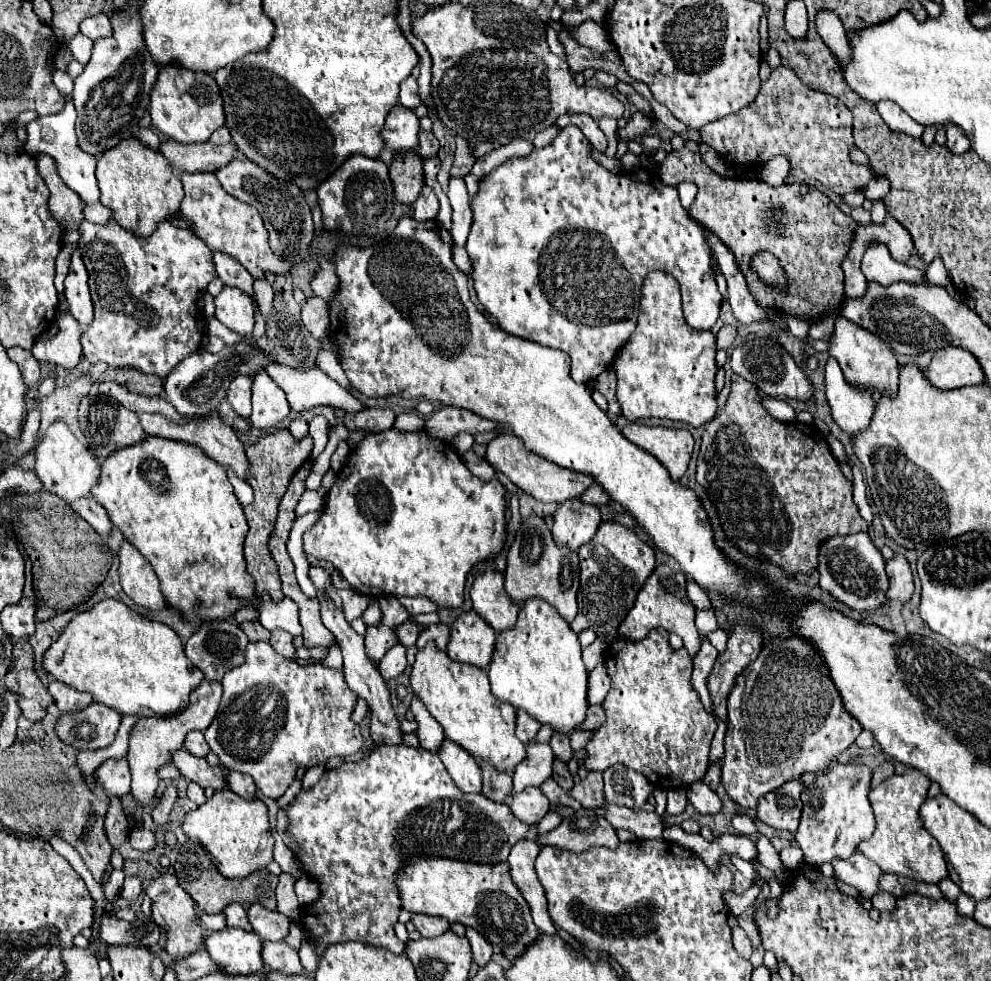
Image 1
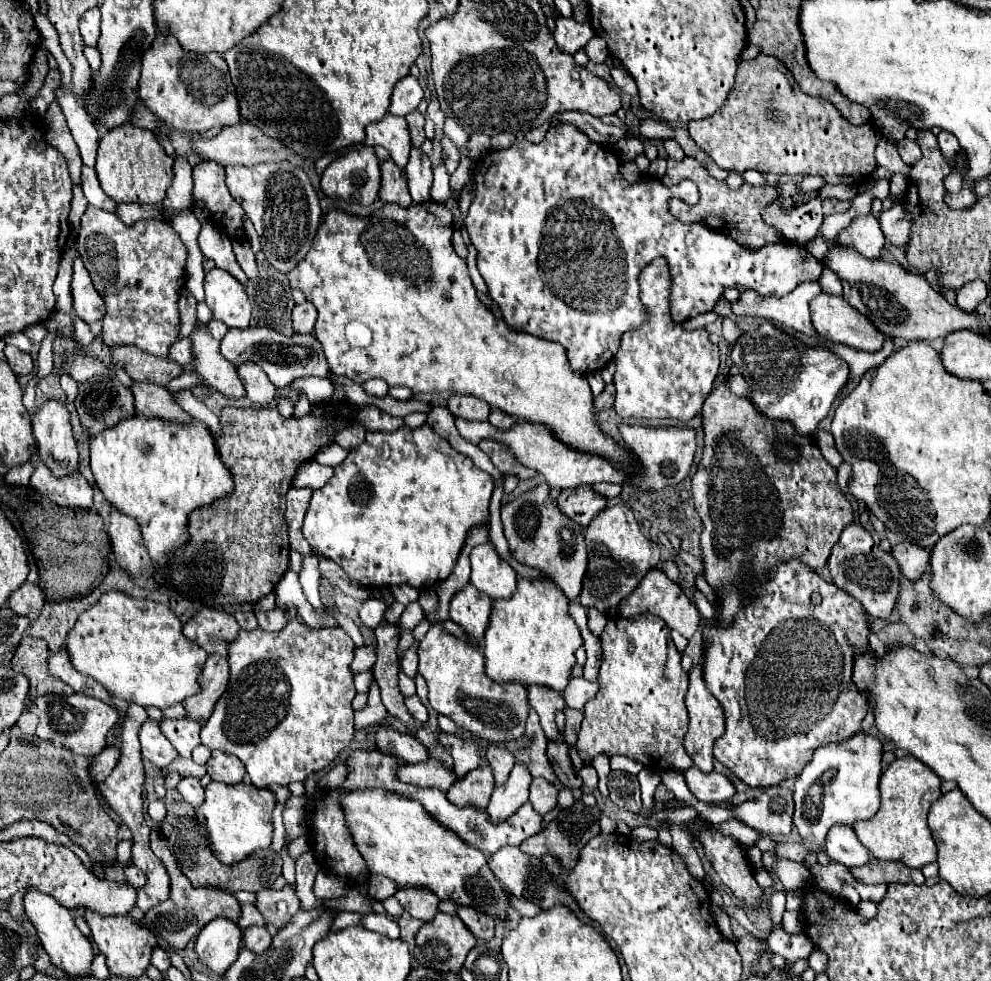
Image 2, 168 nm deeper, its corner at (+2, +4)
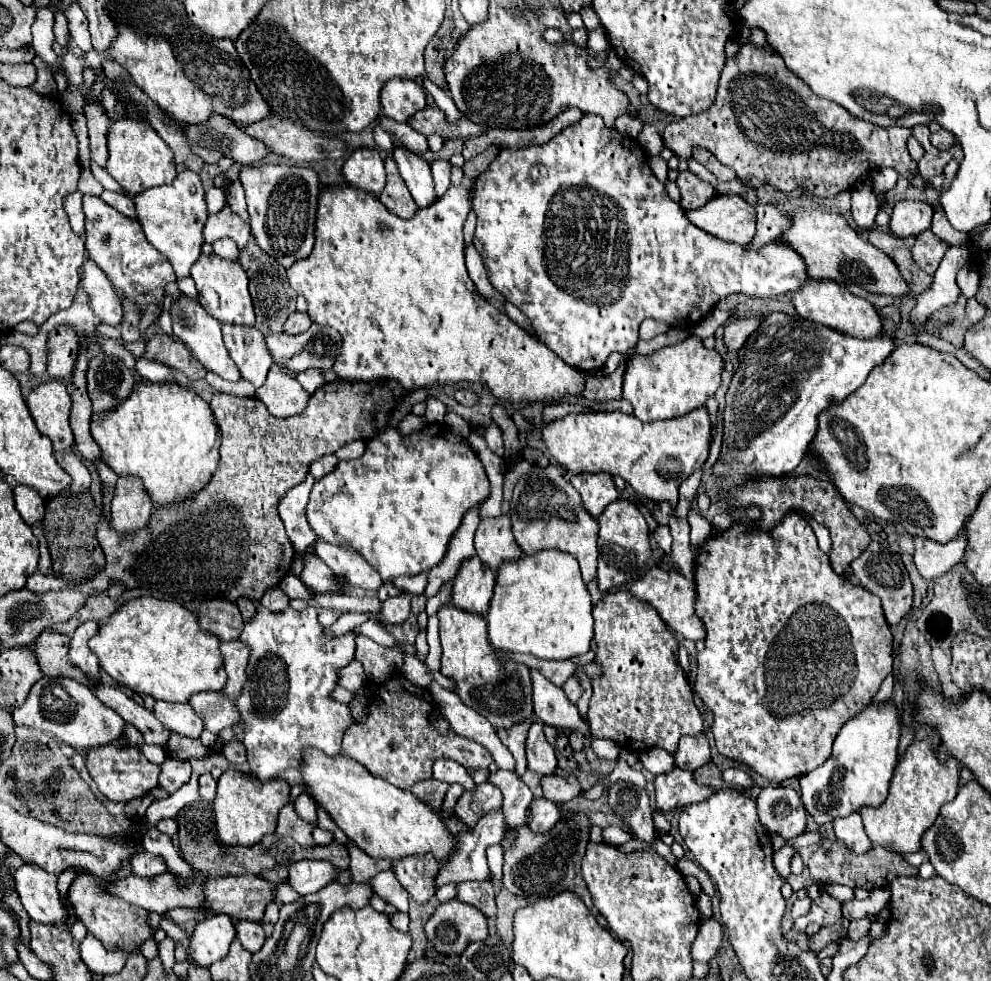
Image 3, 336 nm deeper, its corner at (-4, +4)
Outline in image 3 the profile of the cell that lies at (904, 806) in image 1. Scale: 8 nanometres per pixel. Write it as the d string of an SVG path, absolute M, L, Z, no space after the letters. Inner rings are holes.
M938 735L914 741L906 753L902 755L886 801L878 807L862 807L860 815L864 821L864 829L874 845L882 845L894 853L914 853L920 851L920 839L930 823L936 821L940 807L950 803L958 793L960 779L960 763L956 759L940 761L936 749L940 745Z

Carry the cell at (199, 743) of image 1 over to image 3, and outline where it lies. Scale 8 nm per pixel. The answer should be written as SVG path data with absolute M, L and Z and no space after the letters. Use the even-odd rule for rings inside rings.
M156 701L154 715L166 729L188 735L188 737L200 737L200 731L204 727L202 719L198 719L198 715L190 707L190 703L174 705L174 703L166 703L166 701ZM196 719L198 719L198 723L196 723Z

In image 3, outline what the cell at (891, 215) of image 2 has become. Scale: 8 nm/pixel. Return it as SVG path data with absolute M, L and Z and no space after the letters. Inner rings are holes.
M902 199L894 205L890 227L896 237L900 239L916 237L922 231L930 229L930 223L932 223L932 207L926 201Z

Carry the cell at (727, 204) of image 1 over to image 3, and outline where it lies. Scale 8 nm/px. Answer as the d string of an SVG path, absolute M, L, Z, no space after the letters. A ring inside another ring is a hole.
M680 171L676 185L680 187L680 193L682 193L682 201L680 201L682 209L698 209L716 195L714 187L702 181L692 171Z

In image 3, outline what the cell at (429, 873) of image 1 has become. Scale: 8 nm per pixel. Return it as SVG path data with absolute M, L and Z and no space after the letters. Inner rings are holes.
M306 751L300 773L306 793L330 815L354 845L376 859L386 857L396 861L406 855L432 851L436 859L442 861L456 845L456 837L446 829L442 817L424 801L382 777L374 777L362 763L350 757L330 757L322 755L322 751Z

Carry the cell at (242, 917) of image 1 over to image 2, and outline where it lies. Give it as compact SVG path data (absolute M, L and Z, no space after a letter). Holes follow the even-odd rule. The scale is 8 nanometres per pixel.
M240 905L240 919L236 923L240 929L248 929L252 925L264 925L264 919L254 905Z

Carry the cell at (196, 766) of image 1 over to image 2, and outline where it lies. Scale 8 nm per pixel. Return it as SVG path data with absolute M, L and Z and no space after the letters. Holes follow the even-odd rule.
M146 721L142 725L140 745L142 745L142 757L154 763L156 767L166 767L178 757L178 751L172 747L172 743L168 743L156 721Z

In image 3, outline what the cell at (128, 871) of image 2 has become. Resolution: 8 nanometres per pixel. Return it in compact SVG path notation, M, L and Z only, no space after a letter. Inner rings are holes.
M144 851L142 855L132 855L130 859L132 869L136 875L160 875L166 871L166 863L162 863L162 859L158 859L158 855L150 855L148 851Z

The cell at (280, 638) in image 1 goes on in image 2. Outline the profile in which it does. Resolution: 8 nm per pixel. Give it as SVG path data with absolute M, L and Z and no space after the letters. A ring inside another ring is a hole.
M270 609L270 611L256 611L256 617L258 617L258 625L260 629L268 631L268 633L276 633L276 631L282 631L286 627L286 617L284 617L284 611L280 609Z

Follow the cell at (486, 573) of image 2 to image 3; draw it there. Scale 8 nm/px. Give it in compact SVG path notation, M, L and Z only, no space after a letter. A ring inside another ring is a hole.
M508 515L482 519L476 529L474 547L476 547L476 555L492 571L496 571L502 561L508 561L508 559L514 561L522 555L522 549L514 539L512 523Z

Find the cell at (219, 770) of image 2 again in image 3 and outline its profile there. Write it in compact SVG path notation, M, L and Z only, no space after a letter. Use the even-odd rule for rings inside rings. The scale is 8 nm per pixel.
M232 739L230 743L226 743L224 749L222 749L222 753L224 753L232 763L236 763L236 765L246 763L246 749L244 749L242 743L236 741L236 739Z

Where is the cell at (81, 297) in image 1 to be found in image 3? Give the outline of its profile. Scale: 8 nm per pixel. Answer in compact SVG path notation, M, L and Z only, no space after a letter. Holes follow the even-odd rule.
M88 259L82 265L82 287L86 289L86 293L90 295L90 309L94 311L94 315L108 325L120 327L122 323L122 301L118 297L118 293L114 291L112 283L106 279L104 271L100 271L100 267Z

